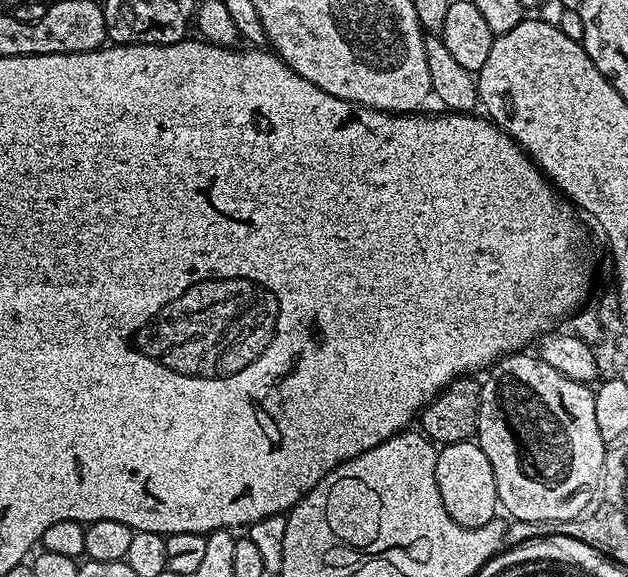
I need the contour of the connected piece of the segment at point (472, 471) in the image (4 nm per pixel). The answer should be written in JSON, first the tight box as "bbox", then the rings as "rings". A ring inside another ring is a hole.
{"bbox":[436,439,500,528],"rings":[[[475,439],[445,444],[437,451],[436,481],[438,494],[442,494],[442,506],[446,506],[446,514],[450,514],[454,522],[477,528],[497,519],[500,499],[494,482],[494,466],[490,466],[490,458],[486,458]]]}

